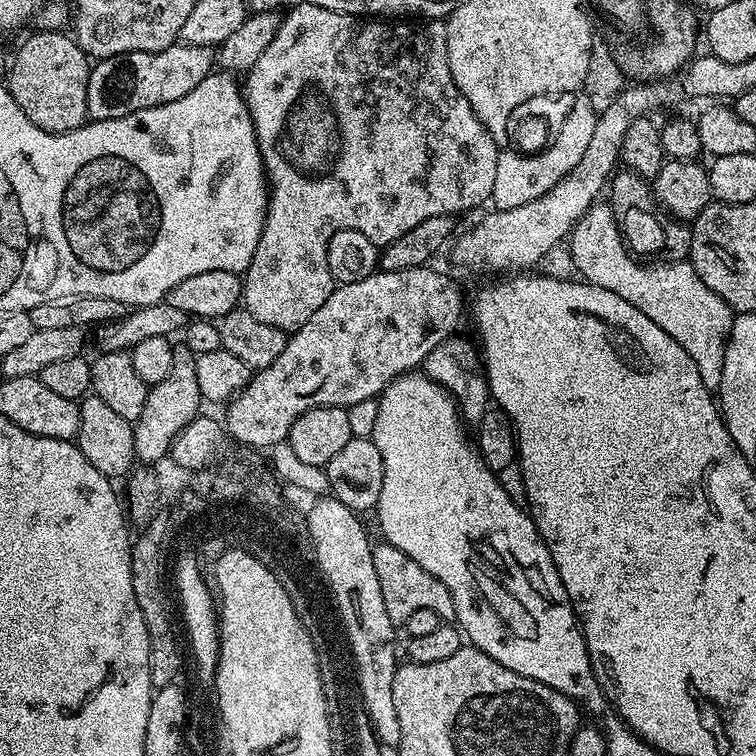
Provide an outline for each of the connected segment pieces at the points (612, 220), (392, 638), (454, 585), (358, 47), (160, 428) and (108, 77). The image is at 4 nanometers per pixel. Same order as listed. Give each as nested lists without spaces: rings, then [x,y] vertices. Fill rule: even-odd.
[[[597,202],[584,213],[570,233],[571,240],[572,260],[584,275],[581,277],[589,284],[602,286],[602,290],[618,294],[618,298],[626,298],[630,306],[642,310],[650,322],[666,330],[666,334],[690,354],[698,366],[698,374],[702,374],[702,382],[709,390],[716,390],[722,379],[724,348],[734,313],[725,300],[702,282],[695,266],[690,262],[641,262],[631,256],[612,206],[607,202]]]
[[[335,498],[317,500],[320,501],[306,512],[308,533],[312,539],[316,564],[320,567],[320,574],[327,591],[334,597],[337,612],[344,611],[348,632],[351,633],[352,645],[355,645],[356,658],[360,663],[360,680],[363,680],[364,687],[364,708],[368,712],[376,738],[385,749],[396,750],[400,746],[400,727],[398,718],[394,714],[392,683],[398,667],[398,659],[396,660],[397,629],[393,625],[390,614],[386,614],[386,606],[382,602],[382,586],[378,582],[378,573],[374,571],[374,558],[372,557],[374,544],[373,541],[368,541],[368,532],[364,529],[363,522],[360,521],[363,519],[357,513],[350,511],[343,502]]]
[[[413,370],[405,372],[404,375],[396,377],[395,380],[387,384],[376,400],[376,404],[377,417],[370,438],[374,442],[374,446],[378,446],[378,454],[382,454],[382,494],[374,509],[374,516],[380,519],[380,532],[384,535],[381,537],[387,543],[398,546],[398,550],[402,550],[402,554],[414,558],[414,562],[418,562],[418,566],[422,566],[422,570],[434,574],[434,578],[438,578],[438,582],[442,582],[442,586],[446,586],[446,590],[450,590],[456,611],[455,623],[462,629],[463,635],[471,647],[490,654],[490,658],[494,658],[494,662],[506,666],[506,670],[516,670],[518,674],[522,674],[522,678],[534,678],[538,682],[566,694],[570,699],[576,701],[581,709],[587,710],[589,708],[592,712],[602,711],[603,708],[606,708],[604,691],[600,689],[600,683],[592,669],[590,654],[584,641],[583,627],[578,623],[576,613],[572,610],[572,603],[562,586],[562,578],[558,574],[556,563],[552,561],[550,550],[544,545],[544,540],[538,534],[536,523],[532,521],[531,515],[521,505],[514,503],[510,494],[506,494],[499,475],[488,468],[470,436],[470,441],[468,441],[468,436],[464,433],[466,424],[460,415],[460,409],[456,406],[456,399],[441,384],[425,376],[423,371]]]
[[[311,2],[296,4],[287,13],[283,13],[278,34],[266,46],[262,58],[254,62],[252,69],[246,73],[242,86],[244,99],[252,115],[252,125],[256,131],[256,141],[260,147],[260,157],[264,160],[264,171],[268,185],[268,213],[264,215],[264,229],[258,238],[258,246],[254,250],[254,258],[249,262],[242,276],[242,304],[258,322],[266,322],[266,326],[274,326],[285,334],[291,334],[302,327],[330,298],[334,281],[330,274],[330,266],[326,262],[326,250],[330,238],[338,230],[358,230],[366,234],[366,238],[387,245],[401,238],[414,226],[421,225],[426,218],[438,215],[453,215],[468,212],[479,204],[488,204],[494,190],[494,174],[498,174],[498,141],[489,134],[486,126],[474,114],[470,102],[458,90],[454,78],[450,74],[450,62],[446,54],[446,24],[443,19],[432,18],[427,22],[389,22],[384,18],[365,18],[352,16],[349,12],[326,10],[322,6],[314,6]]]
[[[182,342],[173,347],[172,353],[174,354],[174,366],[170,366],[170,374],[166,374],[162,382],[149,387],[146,406],[142,406],[142,414],[134,422],[136,459],[144,466],[156,466],[152,464],[158,463],[163,456],[165,459],[172,451],[174,438],[178,438],[178,434],[182,434],[182,430],[186,430],[186,426],[190,426],[190,422],[202,412],[196,353]]]
[[[183,42],[174,43],[166,50],[157,52],[131,52],[95,61],[91,65],[86,86],[88,120],[117,120],[150,106],[178,102],[178,98],[190,94],[198,82],[206,79],[213,68],[213,49],[190,46]]]

